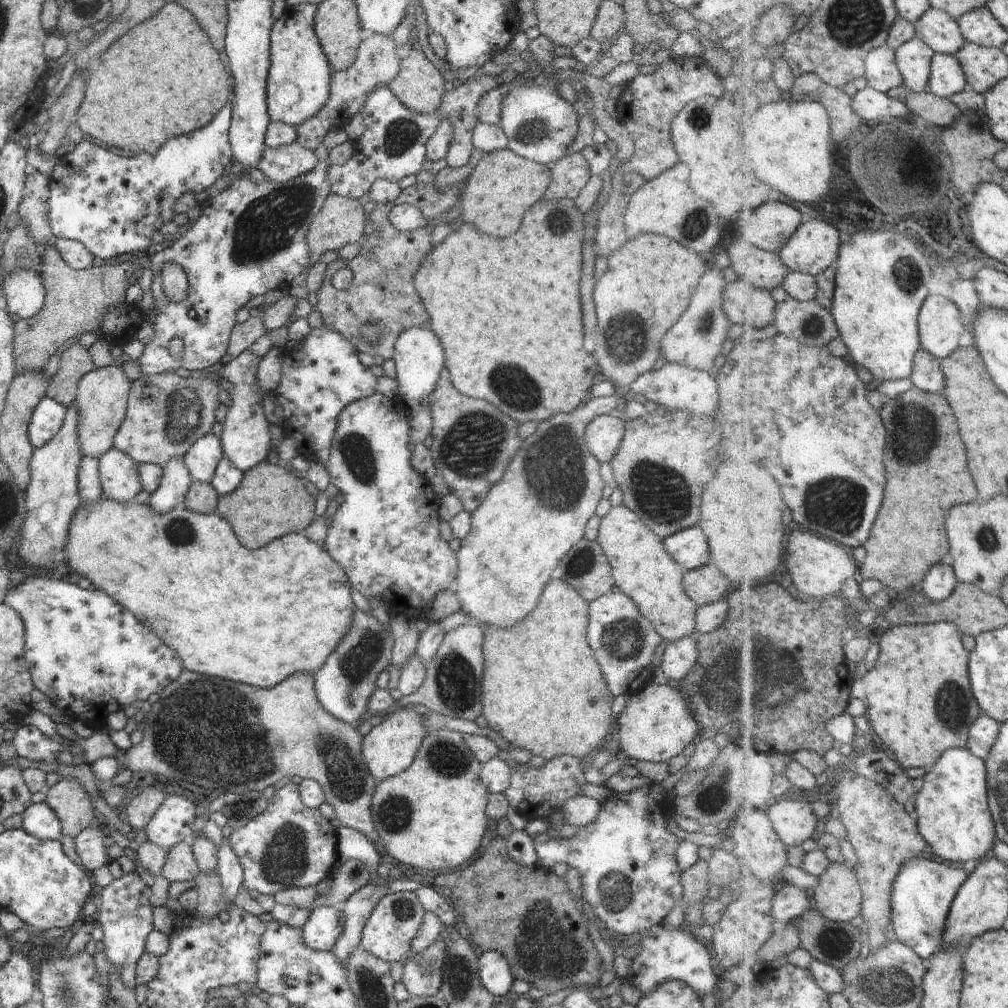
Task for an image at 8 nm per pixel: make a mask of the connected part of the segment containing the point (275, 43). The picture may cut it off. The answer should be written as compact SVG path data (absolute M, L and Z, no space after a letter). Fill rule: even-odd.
M286 6L270 32L270 70L266 84L268 118L296 128L314 118L324 108L330 95L331 68L314 32L317 6Z

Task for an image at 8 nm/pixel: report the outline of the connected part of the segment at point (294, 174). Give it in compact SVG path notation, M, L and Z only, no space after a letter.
M297 141L288 146L272 149L266 147L258 169L269 181L290 182L312 172L318 160L312 151L306 150Z

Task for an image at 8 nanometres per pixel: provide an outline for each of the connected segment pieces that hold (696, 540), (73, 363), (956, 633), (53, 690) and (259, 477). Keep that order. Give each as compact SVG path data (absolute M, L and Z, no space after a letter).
M690 527L662 540L667 554L684 570L698 569L711 563L711 553L704 532Z
M77 341L69 343L60 352L60 368L53 380L49 381L46 397L66 408L70 407L76 399L78 382L95 369L97 367L89 350Z
M940 622L932 623L928 625L904 625L894 627L892 630L887 631L883 635L876 635L878 643L881 646L881 653L879 654L880 660L877 660L878 666L870 670L863 678L857 680L856 685L853 687L852 692L853 698L868 700L868 718L871 721L873 729L880 736L884 743L898 757L898 761L908 770L912 767L921 769L922 767L926 770L930 770L938 765L938 762L944 757L944 754L948 750L958 748L968 748L968 742L971 740L972 726L979 721L983 711L978 703L971 680L971 652L966 650L964 642L962 642L962 632L954 622Z
M28 571L28 578L20 584L20 586L10 587L10 590L6 592L4 596L4 603L8 604L10 608L14 608L22 623L25 627L25 660L28 664L28 671L31 675L33 686L43 692L50 699L49 702L60 709L66 715L72 715L81 720L84 724L88 725L94 730L94 732L107 726L108 716L114 712L124 710L128 706L132 706L133 702L146 701L151 694L158 694L168 686L168 684L176 681L176 678L180 678L180 674L184 671L182 662L178 660L180 656L168 648L156 634L152 633L152 630L148 629L140 620L136 619L136 616L129 612L124 606L121 606L118 602L105 594L102 590L90 588L83 590L80 586L72 584L70 582L63 582L62 580L41 578L40 576L34 576Z
M268 461L260 462L252 470L244 473L240 486L230 492L230 495L219 496L215 514L229 522L234 535L240 540L240 545L248 548L262 548L268 542L273 542L285 535L301 533L317 518L315 498L309 494L301 479L284 468L283 463L270 464Z

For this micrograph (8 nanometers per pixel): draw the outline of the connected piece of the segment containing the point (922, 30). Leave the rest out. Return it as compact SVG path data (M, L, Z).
M934 7L916 23L917 37L922 38L937 54L957 55L967 45L958 19Z

